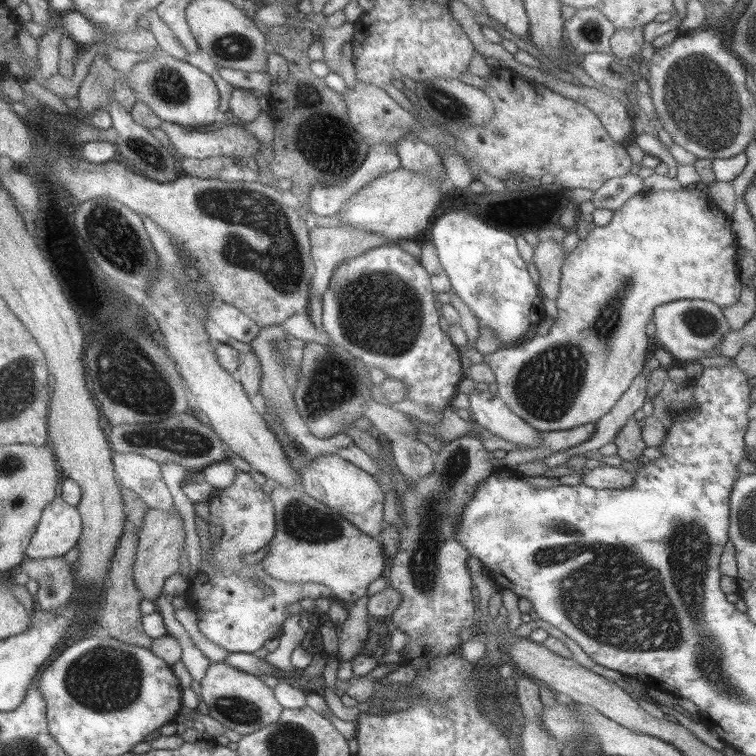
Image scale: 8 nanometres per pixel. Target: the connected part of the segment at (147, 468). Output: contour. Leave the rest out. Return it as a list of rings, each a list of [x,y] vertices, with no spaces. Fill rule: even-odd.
[[[114,452],[113,467],[119,486],[136,492],[148,508],[168,512],[174,506],[173,497],[162,476],[160,462],[154,462],[141,454]]]

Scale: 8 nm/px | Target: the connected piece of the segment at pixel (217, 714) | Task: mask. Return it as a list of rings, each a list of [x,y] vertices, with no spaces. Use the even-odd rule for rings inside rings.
[[[211,664],[200,681],[202,700],[207,704],[208,714],[219,720],[226,727],[235,730],[240,735],[250,734],[278,722],[283,706],[275,697],[275,692],[259,676],[248,674],[226,664]]]

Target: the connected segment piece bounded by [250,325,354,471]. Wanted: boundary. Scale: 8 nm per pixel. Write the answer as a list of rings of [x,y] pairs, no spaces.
[[[269,325],[261,327],[260,332],[250,345],[262,367],[262,380],[260,392],[265,402],[263,417],[268,428],[275,434],[277,441],[281,443],[285,456],[294,470],[300,470],[311,463],[317,456],[325,454],[337,454],[343,446],[352,446],[354,442],[346,433],[335,434],[330,438],[318,438],[314,436],[300,414],[298,414],[293,392],[288,386],[284,376],[284,369],[291,360],[296,359],[294,348],[290,345],[289,334],[282,325]]]

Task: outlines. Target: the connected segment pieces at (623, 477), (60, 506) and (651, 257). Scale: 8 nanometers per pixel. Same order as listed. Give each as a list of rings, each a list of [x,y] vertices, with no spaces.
[[[600,465],[587,470],[582,484],[595,489],[623,489],[634,482],[634,472],[629,468]]]
[[[57,497],[44,508],[39,526],[26,548],[26,554],[34,560],[50,558],[54,555],[64,556],[74,546],[78,545],[82,532],[83,521],[77,508],[67,504],[61,497]]]
[[[686,188],[680,190],[661,190],[658,192],[642,190],[629,198],[618,210],[614,211],[612,220],[606,226],[592,226],[588,236],[579,240],[576,248],[567,255],[561,270],[561,287],[558,300],[553,303],[558,309],[558,317],[546,335],[535,335],[532,339],[512,347],[500,347],[492,354],[484,356],[484,363],[491,366],[495,380],[498,383],[498,396],[520,418],[523,418],[536,430],[568,430],[589,422],[600,420],[618,402],[618,399],[629,389],[632,381],[644,368],[649,366],[653,337],[646,333],[646,324],[653,320],[654,310],[658,306],[681,299],[708,300],[720,308],[732,306],[740,300],[742,284],[739,277],[738,248],[734,233],[731,229],[731,219],[714,201],[706,196],[689,192]]]

